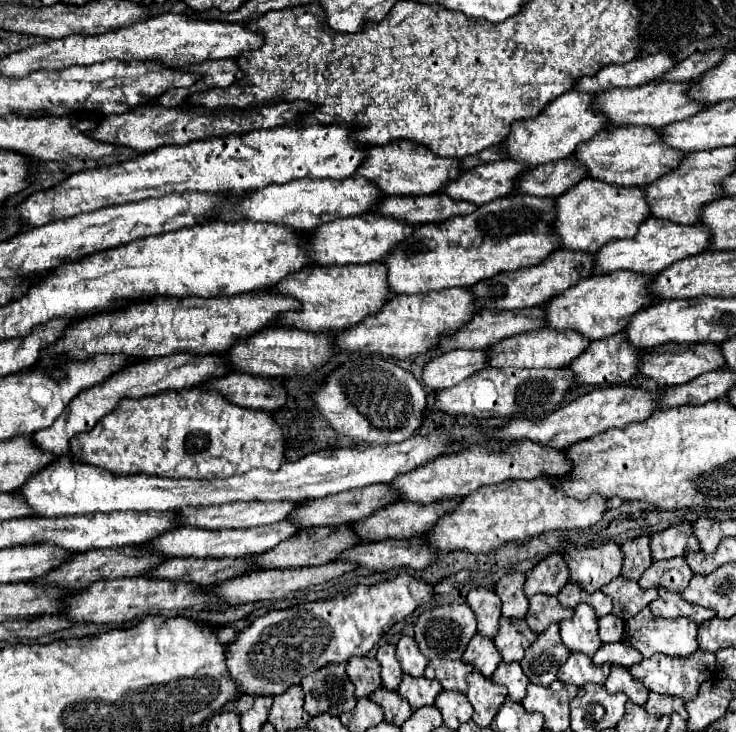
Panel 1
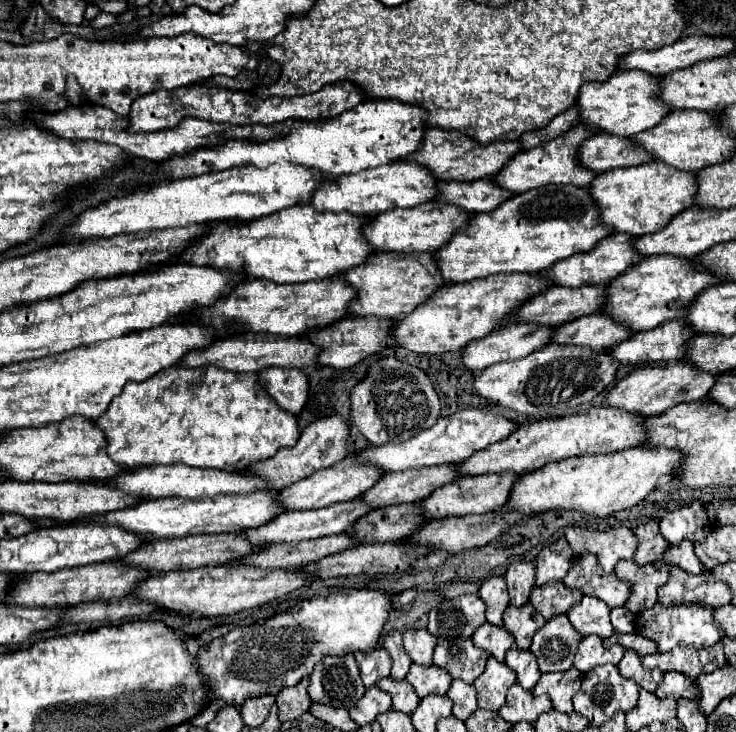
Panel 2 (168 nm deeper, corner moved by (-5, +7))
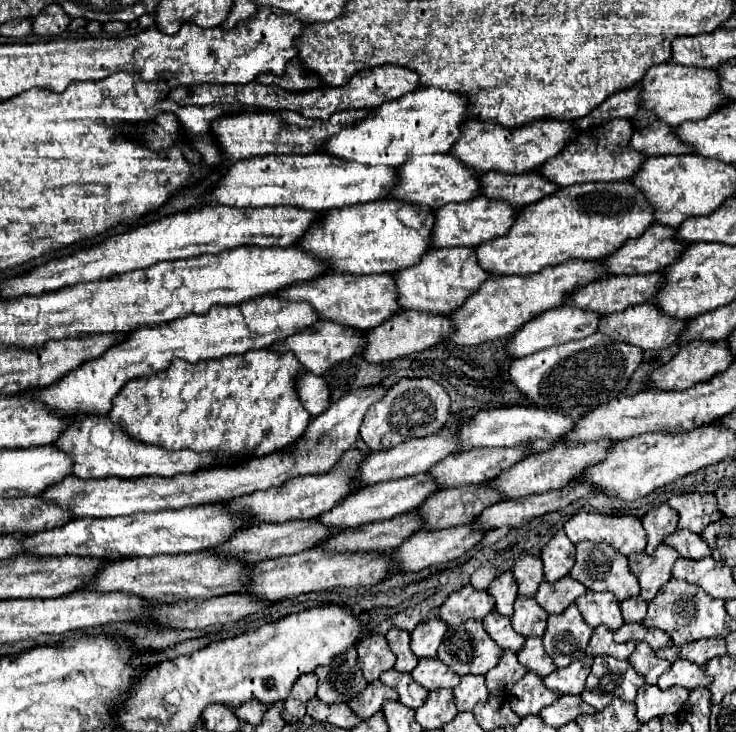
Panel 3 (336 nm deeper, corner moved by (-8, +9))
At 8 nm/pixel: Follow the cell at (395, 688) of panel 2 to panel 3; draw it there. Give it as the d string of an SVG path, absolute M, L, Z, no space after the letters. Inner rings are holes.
M388 670L388 672L384 672L380 676L380 680L386 686L394 688L398 692L398 696L400 696L400 702L404 706L412 708L412 710L420 708L426 702L426 698L428 698L428 692L420 684L416 684L410 674L402 674L398 670Z

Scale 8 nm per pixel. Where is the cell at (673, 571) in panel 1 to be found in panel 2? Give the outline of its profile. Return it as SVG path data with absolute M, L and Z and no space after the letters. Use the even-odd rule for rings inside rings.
M689 540L681 542L677 546L669 546L663 554L663 560L659 560L655 566L661 568L663 564L679 566L685 572L691 572L691 574L699 574L703 570L703 564L699 562L699 558L693 552L693 542L689 542Z

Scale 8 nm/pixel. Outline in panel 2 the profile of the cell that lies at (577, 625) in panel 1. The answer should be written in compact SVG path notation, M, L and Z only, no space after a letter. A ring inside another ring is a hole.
M585 594L581 602L573 604L567 616L581 636L597 634L601 638L609 638L613 634L613 626L609 622L609 608L595 596Z

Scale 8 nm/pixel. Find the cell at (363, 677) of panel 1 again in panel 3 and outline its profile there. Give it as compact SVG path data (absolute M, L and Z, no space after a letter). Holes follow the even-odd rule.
M372 634L358 644L358 662L366 682L376 682L382 672L394 668L396 656L382 634Z

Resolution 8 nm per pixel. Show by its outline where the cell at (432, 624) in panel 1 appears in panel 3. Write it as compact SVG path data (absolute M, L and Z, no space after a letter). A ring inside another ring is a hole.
M470 584L458 592L452 592L440 606L440 620L448 626L460 626L466 620L484 620L494 610L494 600L484 590L474 590Z

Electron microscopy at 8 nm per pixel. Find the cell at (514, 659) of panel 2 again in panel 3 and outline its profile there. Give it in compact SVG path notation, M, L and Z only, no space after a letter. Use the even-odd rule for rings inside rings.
M526 638L522 650L516 656L518 656L518 662L522 666L540 674L540 678L544 678L544 676L548 676L550 672L556 670L556 666L552 664L552 658L544 652L540 638Z

